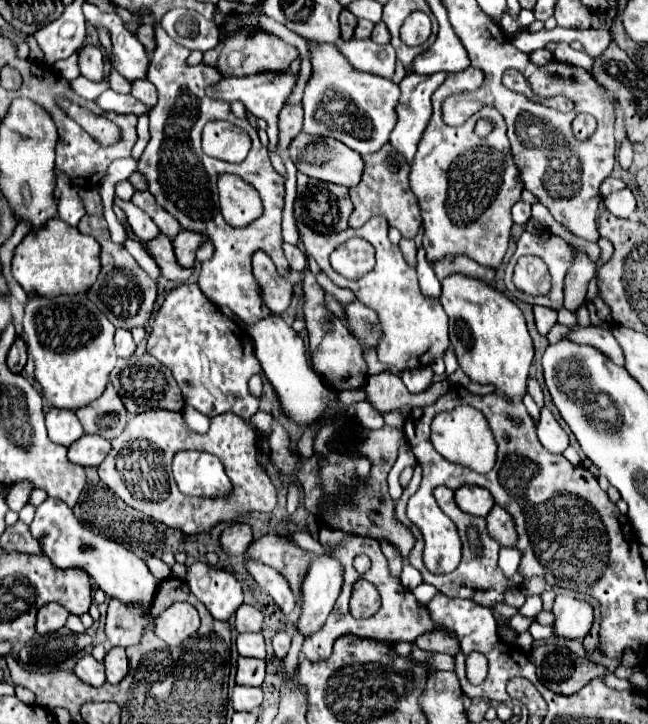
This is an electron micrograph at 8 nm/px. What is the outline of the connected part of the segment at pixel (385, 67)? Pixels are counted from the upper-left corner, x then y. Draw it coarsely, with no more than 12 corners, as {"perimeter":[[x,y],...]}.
{"perimeter":[[340,40],[338,48],[366,72],[392,78],[394,48],[372,40]]}

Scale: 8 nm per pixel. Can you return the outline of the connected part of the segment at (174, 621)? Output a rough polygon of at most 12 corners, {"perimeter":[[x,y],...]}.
{"perimeter":[[172,604],[156,618],[156,634],[182,646],[200,626],[192,604]]}

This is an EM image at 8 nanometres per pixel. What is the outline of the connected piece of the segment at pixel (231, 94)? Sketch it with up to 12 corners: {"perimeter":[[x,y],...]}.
{"perimeter":[[224,76],[206,96],[228,104],[242,102],[268,122],[268,154],[284,178],[278,140],[278,112],[294,88],[296,76]]}

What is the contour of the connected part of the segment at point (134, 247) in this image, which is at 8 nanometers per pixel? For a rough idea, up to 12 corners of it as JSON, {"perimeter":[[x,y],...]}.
{"perimeter":[[126,230],[124,248],[150,272],[156,280],[160,272],[142,248],[140,240],[132,238]]}

